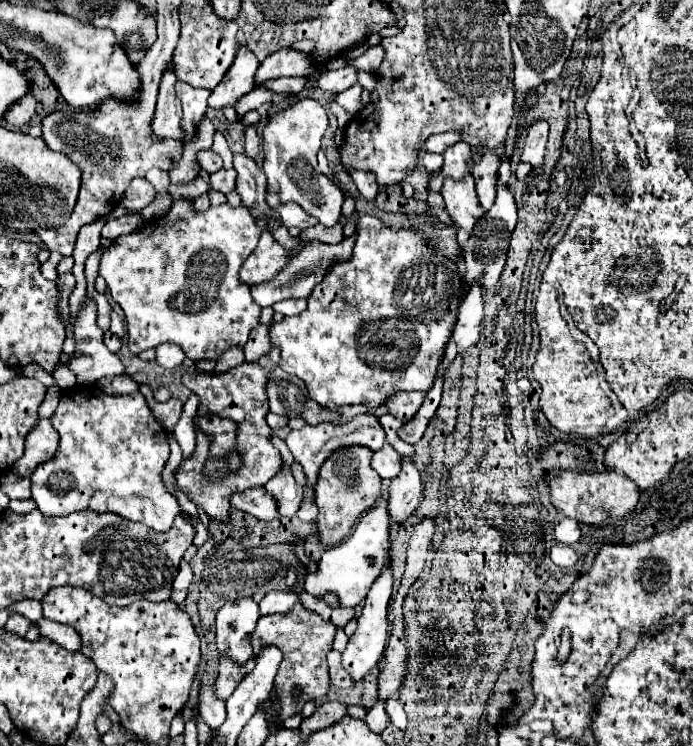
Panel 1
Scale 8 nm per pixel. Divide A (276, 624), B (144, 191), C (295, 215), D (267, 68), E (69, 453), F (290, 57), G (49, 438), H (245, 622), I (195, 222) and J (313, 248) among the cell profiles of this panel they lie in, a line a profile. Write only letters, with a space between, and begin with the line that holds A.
A
B
C
D F
E
G
H
I
J

